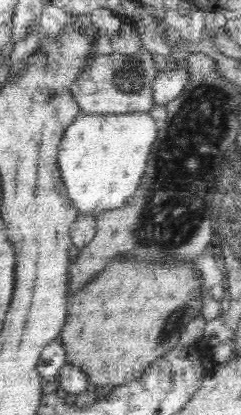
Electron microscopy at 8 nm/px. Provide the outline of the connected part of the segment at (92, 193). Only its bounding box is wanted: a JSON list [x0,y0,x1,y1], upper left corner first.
[58,112,158,218]

